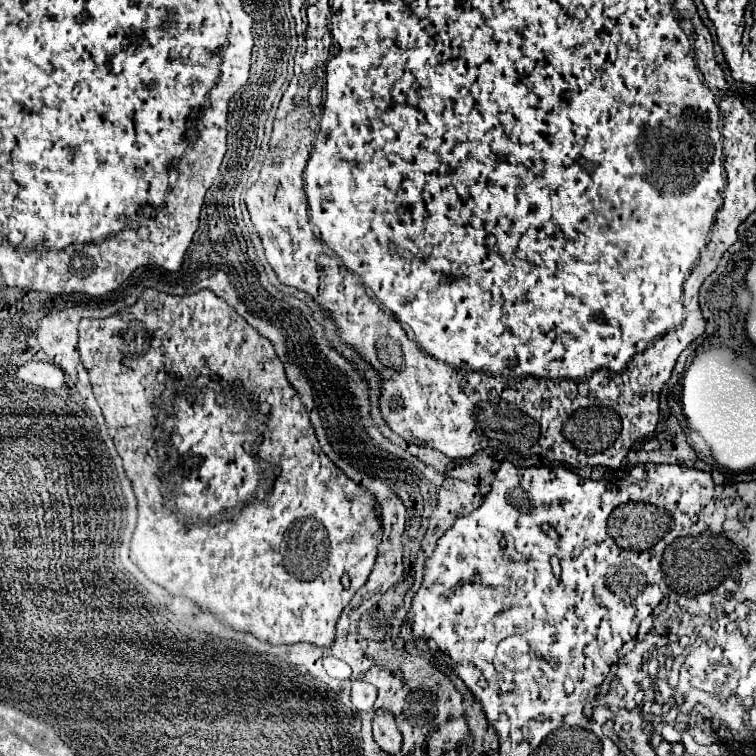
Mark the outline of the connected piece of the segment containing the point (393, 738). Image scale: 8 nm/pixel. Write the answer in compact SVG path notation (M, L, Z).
M375 710L375 718L373 718L373 736L375 742L387 752L387 754L395 754L401 748L401 732L395 726L395 718L389 710Z

